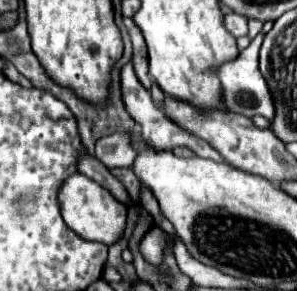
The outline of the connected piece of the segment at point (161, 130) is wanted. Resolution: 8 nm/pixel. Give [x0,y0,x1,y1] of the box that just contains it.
[122,64,222,162]

